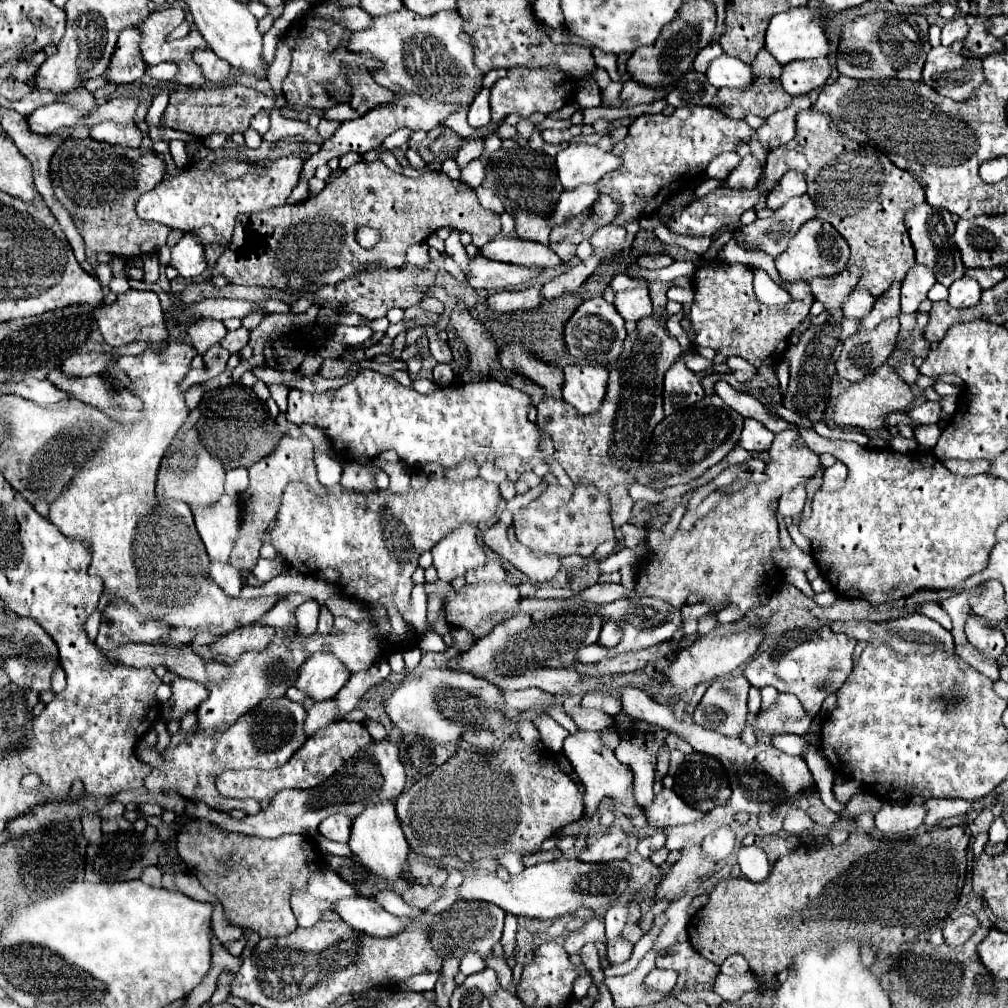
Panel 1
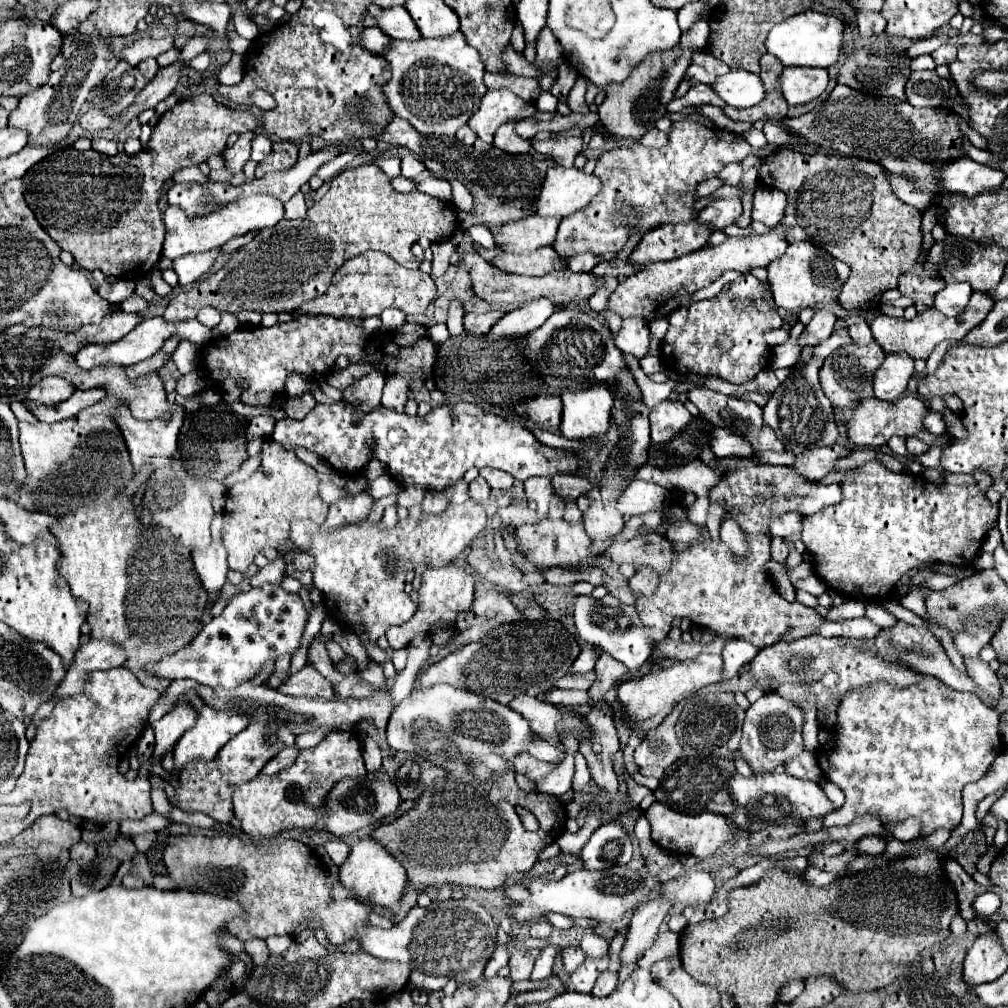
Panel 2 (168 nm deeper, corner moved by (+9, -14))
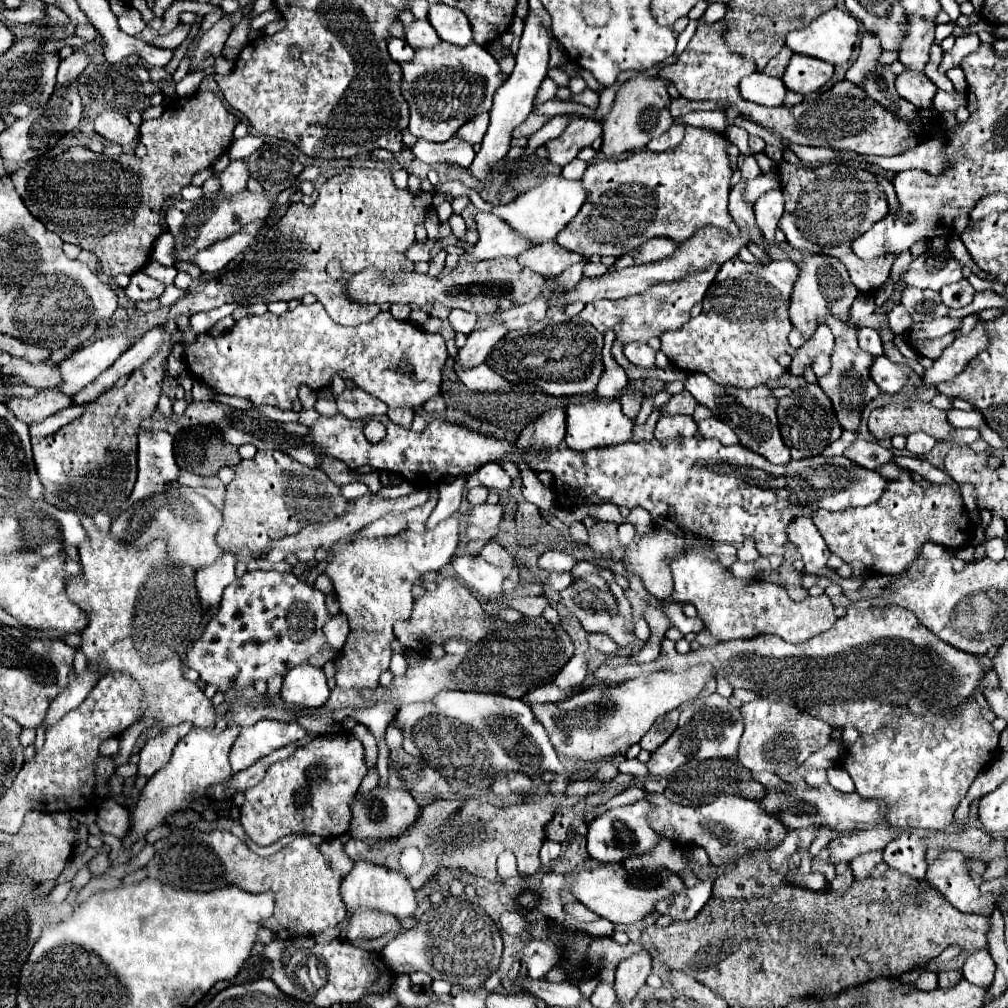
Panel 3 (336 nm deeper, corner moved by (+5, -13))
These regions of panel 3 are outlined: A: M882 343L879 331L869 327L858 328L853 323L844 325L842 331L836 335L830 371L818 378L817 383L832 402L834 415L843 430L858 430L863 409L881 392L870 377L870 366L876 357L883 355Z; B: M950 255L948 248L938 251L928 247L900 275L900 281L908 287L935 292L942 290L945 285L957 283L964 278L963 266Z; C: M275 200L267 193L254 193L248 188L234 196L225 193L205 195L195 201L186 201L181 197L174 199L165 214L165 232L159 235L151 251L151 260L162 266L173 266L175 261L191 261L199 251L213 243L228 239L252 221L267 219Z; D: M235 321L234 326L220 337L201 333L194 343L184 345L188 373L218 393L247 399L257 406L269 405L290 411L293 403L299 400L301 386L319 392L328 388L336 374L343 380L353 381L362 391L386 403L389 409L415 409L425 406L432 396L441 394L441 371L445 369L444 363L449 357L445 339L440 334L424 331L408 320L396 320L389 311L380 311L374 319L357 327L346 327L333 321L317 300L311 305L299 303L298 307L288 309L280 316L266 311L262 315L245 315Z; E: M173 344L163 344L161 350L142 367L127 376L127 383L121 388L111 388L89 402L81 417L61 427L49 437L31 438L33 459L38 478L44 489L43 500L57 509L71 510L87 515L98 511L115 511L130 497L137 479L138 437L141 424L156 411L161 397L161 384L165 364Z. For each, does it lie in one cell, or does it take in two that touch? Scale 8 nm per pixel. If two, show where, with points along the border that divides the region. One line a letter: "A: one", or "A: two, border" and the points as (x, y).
A: two, border (857, 327), (858, 344), (874, 358)
B: one
C: two, border (166, 231), (173, 239), (175, 260)
D: one
E: one

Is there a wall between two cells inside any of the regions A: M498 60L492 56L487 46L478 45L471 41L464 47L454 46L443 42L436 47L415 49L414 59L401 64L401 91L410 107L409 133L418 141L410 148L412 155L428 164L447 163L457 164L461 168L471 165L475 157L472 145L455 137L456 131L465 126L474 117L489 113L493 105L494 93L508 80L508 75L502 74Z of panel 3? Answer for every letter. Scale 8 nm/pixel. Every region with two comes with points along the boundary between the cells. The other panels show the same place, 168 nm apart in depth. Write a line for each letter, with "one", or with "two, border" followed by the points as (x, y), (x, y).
A: two, border (454, 136), (441, 142), (418, 139)

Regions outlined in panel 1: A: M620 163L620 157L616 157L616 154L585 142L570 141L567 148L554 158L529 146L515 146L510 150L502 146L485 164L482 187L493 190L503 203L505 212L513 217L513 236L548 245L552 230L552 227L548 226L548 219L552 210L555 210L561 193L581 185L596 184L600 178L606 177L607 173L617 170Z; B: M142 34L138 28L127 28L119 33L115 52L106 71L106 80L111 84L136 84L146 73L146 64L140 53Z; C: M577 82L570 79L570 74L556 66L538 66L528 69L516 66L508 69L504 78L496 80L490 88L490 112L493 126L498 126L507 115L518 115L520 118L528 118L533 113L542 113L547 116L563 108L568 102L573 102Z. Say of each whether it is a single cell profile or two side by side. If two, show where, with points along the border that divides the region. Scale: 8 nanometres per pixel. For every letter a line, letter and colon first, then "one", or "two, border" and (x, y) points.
A: two, border (556, 157), (555, 169), (559, 183), (564, 190)
B: one
C: one

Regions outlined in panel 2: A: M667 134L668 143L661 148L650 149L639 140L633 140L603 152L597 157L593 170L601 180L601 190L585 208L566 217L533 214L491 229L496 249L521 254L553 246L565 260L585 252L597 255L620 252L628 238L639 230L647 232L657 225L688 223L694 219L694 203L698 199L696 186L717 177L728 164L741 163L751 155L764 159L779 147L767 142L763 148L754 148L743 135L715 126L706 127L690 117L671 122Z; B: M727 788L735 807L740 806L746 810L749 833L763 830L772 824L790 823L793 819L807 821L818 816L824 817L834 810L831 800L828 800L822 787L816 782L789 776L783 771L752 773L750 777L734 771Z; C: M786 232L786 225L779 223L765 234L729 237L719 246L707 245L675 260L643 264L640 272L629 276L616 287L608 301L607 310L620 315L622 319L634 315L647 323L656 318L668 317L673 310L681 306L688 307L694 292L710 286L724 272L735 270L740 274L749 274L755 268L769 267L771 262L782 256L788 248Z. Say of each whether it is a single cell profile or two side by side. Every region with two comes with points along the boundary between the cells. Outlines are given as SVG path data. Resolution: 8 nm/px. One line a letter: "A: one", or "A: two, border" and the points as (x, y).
A: two, border (563, 217), (557, 227), (552, 245)
B: one
C: one

